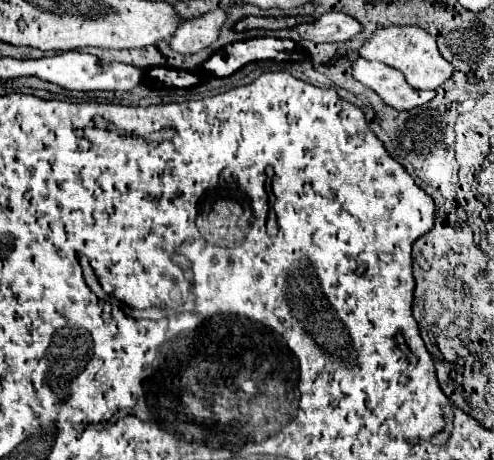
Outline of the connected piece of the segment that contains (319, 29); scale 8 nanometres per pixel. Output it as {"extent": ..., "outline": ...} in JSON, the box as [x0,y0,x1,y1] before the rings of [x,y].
{"extent":[297,13,361,43],"outline":[[[327,13],[315,23],[297,25],[297,31],[313,43],[343,43],[361,33],[361,23],[345,13]]]}

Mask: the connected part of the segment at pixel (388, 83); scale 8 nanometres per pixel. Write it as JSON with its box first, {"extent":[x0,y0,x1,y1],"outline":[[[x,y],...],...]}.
{"extent":[353,57,437,111],"outline":[[[361,57],[353,65],[353,77],[373,89],[389,107],[397,111],[411,111],[419,105],[429,103],[437,95],[435,91],[413,89],[399,71],[379,61],[367,61]]]}

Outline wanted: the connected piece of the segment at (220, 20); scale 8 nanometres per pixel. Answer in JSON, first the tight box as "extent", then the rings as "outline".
{"extent":[169,9,227,53],"outline":[[[215,9],[203,17],[185,19],[175,31],[175,37],[169,41],[175,51],[179,53],[199,53],[201,49],[211,47],[221,33],[221,27],[227,21],[227,11]]]}

